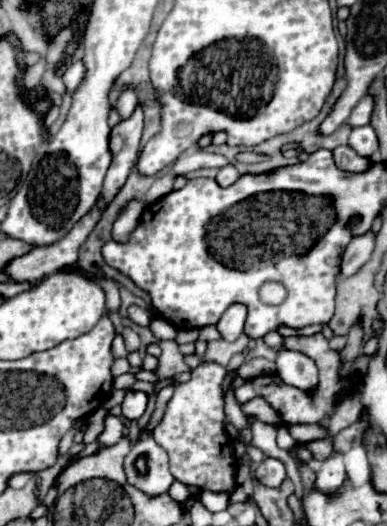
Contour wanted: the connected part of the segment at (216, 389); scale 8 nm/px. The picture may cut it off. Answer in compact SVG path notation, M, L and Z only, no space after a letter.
M234 355L227 368L216 362L202 362L192 370L192 378L176 386L174 396L166 404L164 418L154 428L154 440L168 452L170 470L176 480L208 492L230 492L228 504L248 502L250 492L236 482L236 456L232 440L224 428L224 396L222 384L229 373L245 363L245 355Z

